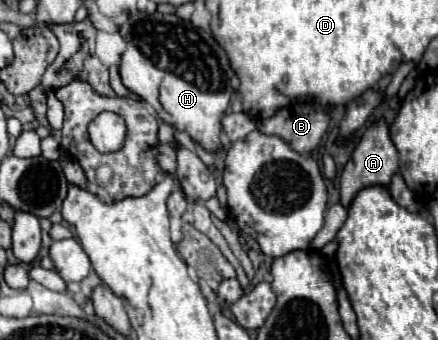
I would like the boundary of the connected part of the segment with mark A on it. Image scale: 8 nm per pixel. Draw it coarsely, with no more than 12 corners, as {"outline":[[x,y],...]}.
{"outline":[[384,117],[370,125],[340,175],[348,207],[356,191],[388,185],[398,151]]}

